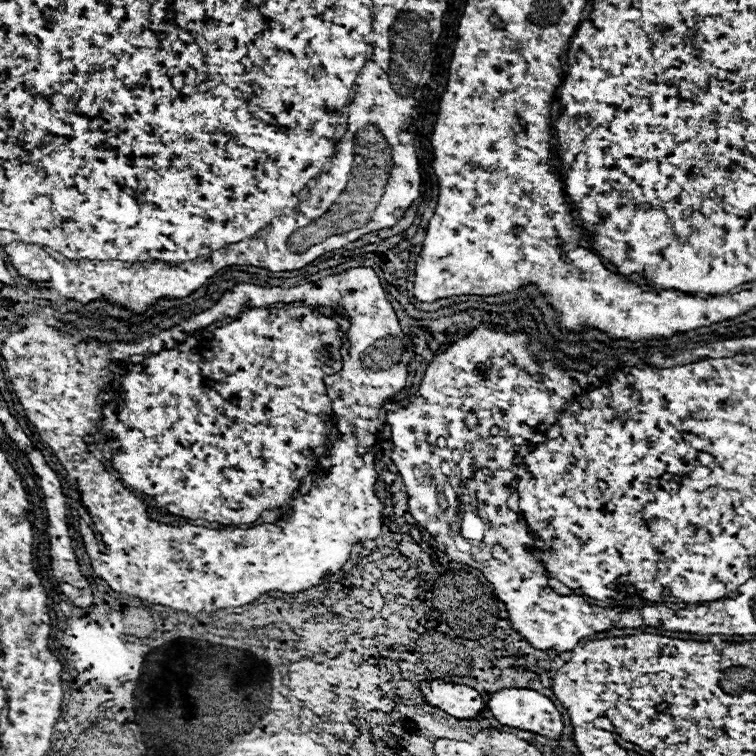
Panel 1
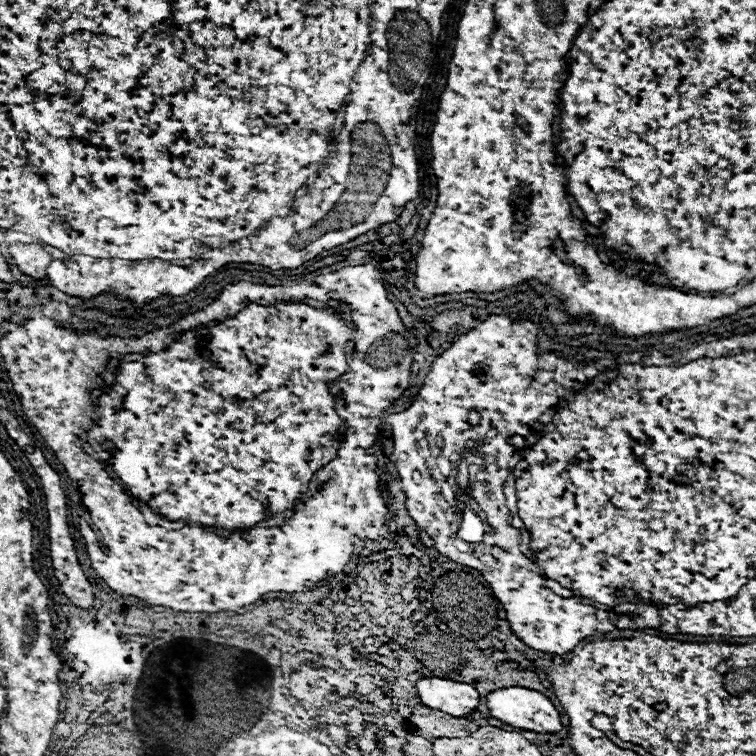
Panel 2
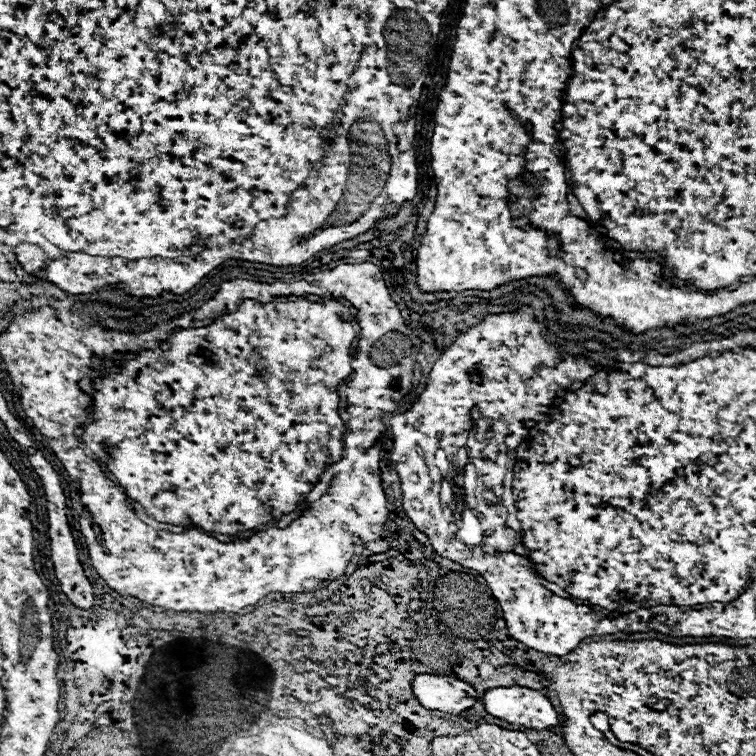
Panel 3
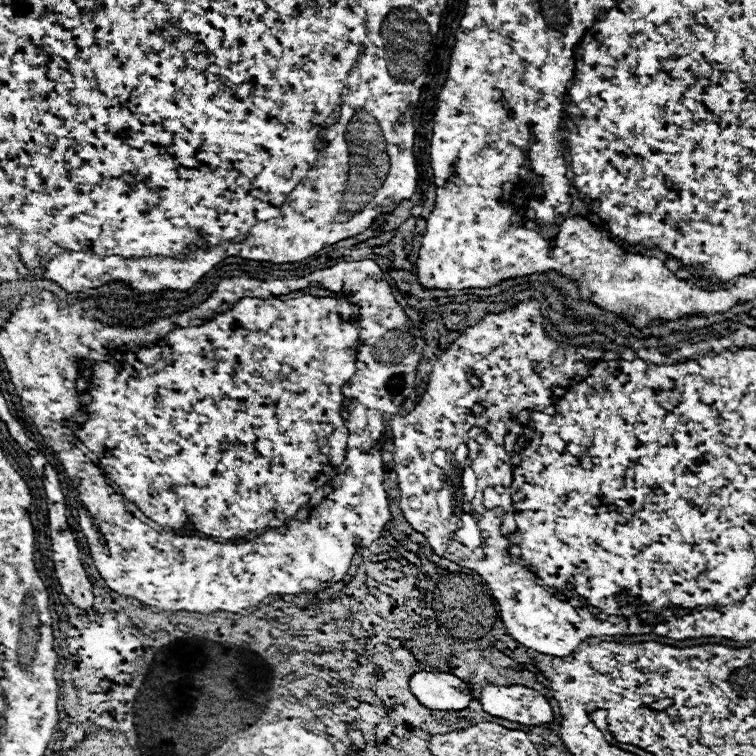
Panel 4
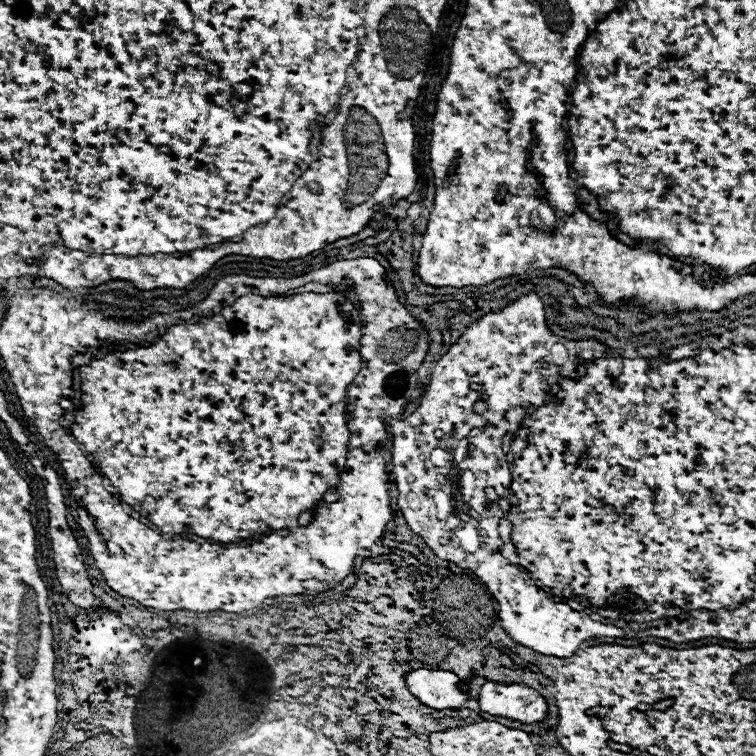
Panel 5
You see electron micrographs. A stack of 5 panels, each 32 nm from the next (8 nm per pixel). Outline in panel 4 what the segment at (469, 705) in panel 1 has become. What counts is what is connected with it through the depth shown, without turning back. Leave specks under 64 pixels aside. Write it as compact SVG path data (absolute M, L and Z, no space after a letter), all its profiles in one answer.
M416 672L410 678L410 690L422 706L442 712L460 712L474 700L472 688L446 672Z

